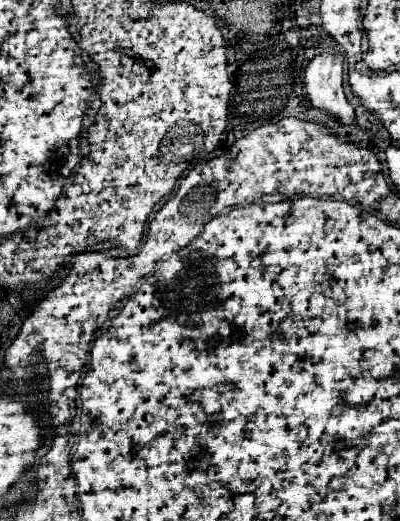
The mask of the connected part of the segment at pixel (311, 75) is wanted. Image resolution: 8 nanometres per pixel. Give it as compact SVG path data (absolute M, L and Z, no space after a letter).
M325 48L307 62L305 88L315 108L327 110L331 116L341 118L343 124L353 122L355 112L343 92L343 56L339 52Z

